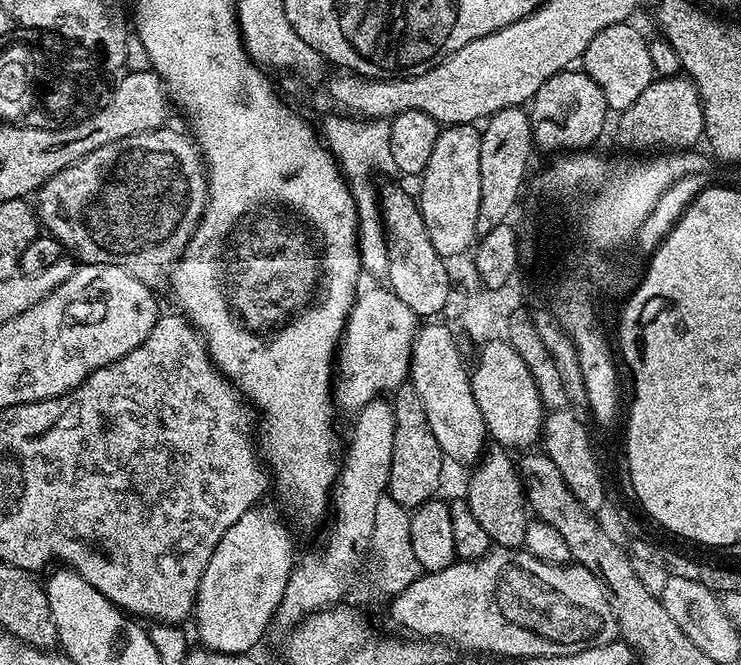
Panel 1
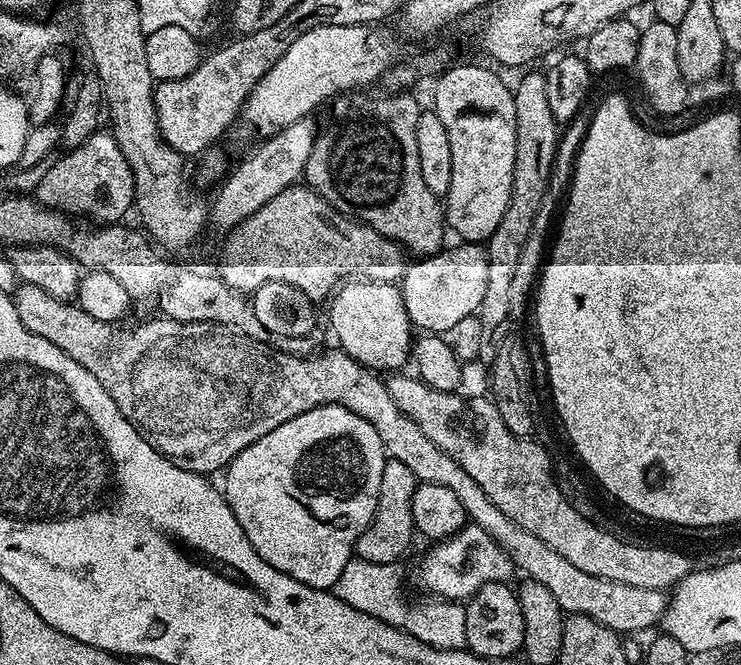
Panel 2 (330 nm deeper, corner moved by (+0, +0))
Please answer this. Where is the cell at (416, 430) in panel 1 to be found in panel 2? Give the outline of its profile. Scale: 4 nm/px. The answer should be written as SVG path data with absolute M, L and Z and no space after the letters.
M385 459L382 470L382 486L378 486L378 506L370 526L358 538L355 555L366 562L375 564L396 564L404 556L404 551L412 544L412 536L416 532L414 526L414 490L418 481L414 470L402 462Z

